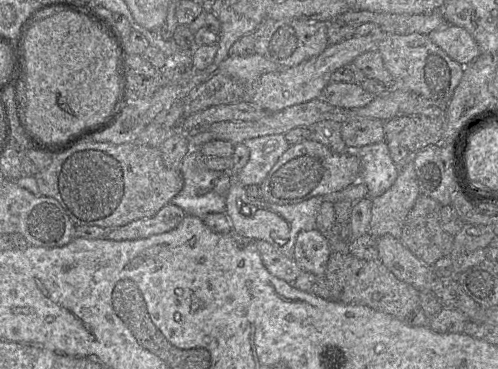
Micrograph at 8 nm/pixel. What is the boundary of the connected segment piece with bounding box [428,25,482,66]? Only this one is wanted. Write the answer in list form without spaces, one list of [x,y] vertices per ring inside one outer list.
[[[448,25],[430,32],[428,37],[451,59],[463,66],[471,64],[482,53],[474,38],[462,27]]]

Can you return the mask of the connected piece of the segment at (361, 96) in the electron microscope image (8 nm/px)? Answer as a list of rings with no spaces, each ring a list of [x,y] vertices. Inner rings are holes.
[[[330,82],[318,99],[335,107],[353,109],[364,107],[375,98],[360,84]]]

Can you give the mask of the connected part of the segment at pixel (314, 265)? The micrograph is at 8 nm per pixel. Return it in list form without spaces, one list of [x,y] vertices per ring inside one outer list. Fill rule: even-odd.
[[[317,229],[298,233],[293,259],[302,271],[324,276],[330,254],[327,235]]]

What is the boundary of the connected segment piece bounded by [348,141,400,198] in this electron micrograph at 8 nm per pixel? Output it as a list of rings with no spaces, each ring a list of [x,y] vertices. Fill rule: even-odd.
[[[386,141],[348,150],[360,160],[359,181],[366,185],[369,198],[382,195],[396,181],[400,169],[393,162]]]

